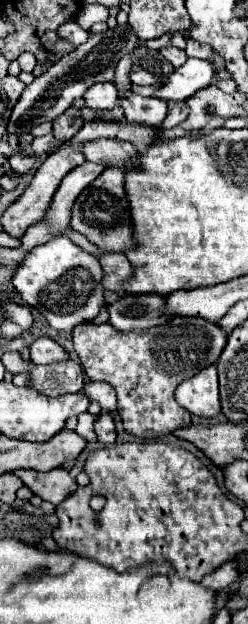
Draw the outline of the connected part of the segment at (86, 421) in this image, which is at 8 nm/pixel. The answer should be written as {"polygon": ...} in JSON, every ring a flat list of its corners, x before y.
{"polygon":[[82,412,78,416,78,426,76,426,76,433,86,438,88,442,97,442,97,436,94,431,94,422,96,416,90,416,90,412]]}

